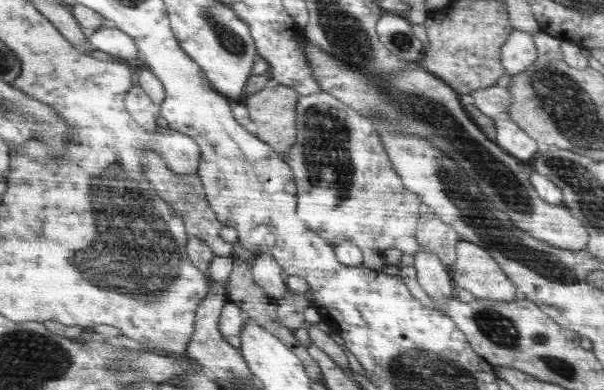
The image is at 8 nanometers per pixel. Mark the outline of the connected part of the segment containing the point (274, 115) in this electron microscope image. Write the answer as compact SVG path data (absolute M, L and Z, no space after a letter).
M271 84L261 91L244 96L251 122L256 124L258 138L263 138L278 153L284 153L297 142L297 102L300 95L294 87Z

